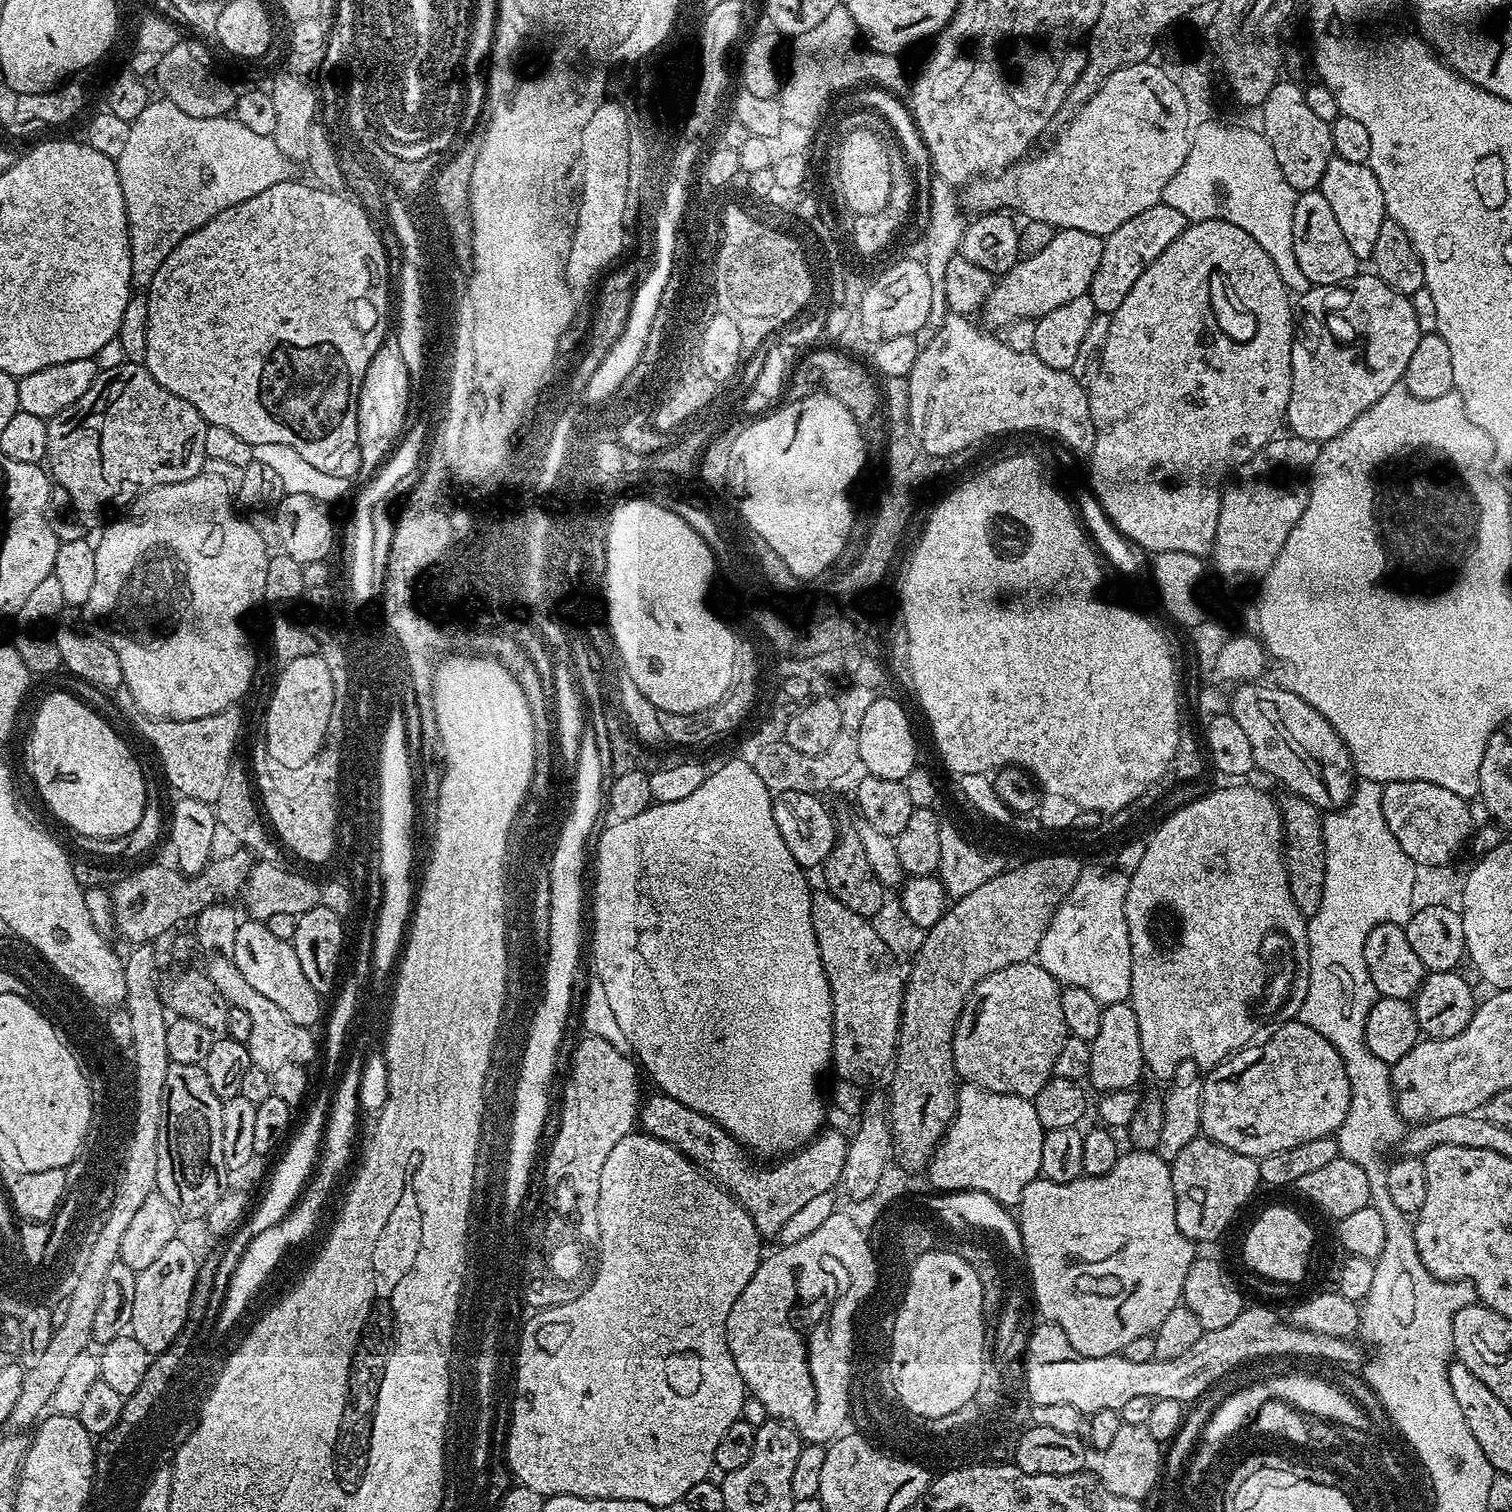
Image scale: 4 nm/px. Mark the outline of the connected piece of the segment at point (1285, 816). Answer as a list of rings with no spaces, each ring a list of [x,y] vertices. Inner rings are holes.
[[[1285,795],[1285,800],[1279,801],[1280,815],[1284,822],[1284,864],[1288,867],[1288,885],[1290,894],[1298,906],[1298,910],[1305,914],[1316,912],[1324,889],[1324,822],[1321,809],[1301,796]]]

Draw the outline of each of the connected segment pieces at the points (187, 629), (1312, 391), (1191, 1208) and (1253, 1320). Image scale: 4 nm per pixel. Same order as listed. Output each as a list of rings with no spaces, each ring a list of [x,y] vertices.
[[[203,474],[190,478],[186,482],[174,482],[166,486],[151,488],[143,493],[127,509],[128,516],[116,520],[95,541],[95,581],[91,587],[86,612],[92,615],[96,623],[95,631],[99,637],[109,644],[110,649],[118,656],[124,675],[123,687],[127,695],[131,696],[135,707],[141,708],[144,714],[152,718],[167,718],[169,720],[193,720],[206,718],[210,714],[218,714],[222,710],[239,705],[240,699],[248,692],[252,684],[252,675],[256,672],[256,652],[240,625],[240,619],[264,600],[266,590],[266,566],[270,555],[269,549],[264,549],[264,540],[260,532],[248,520],[243,520],[232,509],[233,493],[226,490],[224,483],[218,478],[210,478]]]
[[[1357,274],[1342,284],[1312,286],[1299,297],[1304,313],[1299,313],[1292,338],[1292,385],[1286,424],[1291,435],[1327,442],[1343,432],[1374,402],[1403,381],[1410,358],[1422,335],[1413,301],[1386,286],[1375,274]]]
[[[1201,1134],[1194,1137],[1188,1145],[1178,1154],[1178,1158],[1170,1161],[1172,1169],[1172,1185],[1176,1199],[1176,1221],[1178,1230],[1187,1240],[1216,1240],[1228,1228],[1228,1223],[1240,1212],[1240,1207],[1256,1192],[1256,1187],[1261,1187],[1260,1166],[1253,1157],[1238,1154],[1218,1142],[1209,1140]]]
[[[1248,1306],[1238,1314],[1238,1318],[1234,1318],[1234,1322],[1221,1328],[1207,1329],[1198,1342],[1178,1358],[1146,1361],[1128,1360],[1124,1354],[1102,1358],[1078,1354],[1078,1350],[1070,1346],[1070,1338],[1066,1338],[1055,1322],[1040,1322],[1033,1332],[1031,1329],[1026,1340],[1029,1363],[1023,1368],[1022,1384],[1028,1387],[1026,1396],[1032,1404],[1054,1406],[1062,1402],[1066,1406],[1078,1406],[1082,1414],[1091,1414],[1107,1408],[1124,1410],[1131,1400],[1139,1396],[1176,1400],[1188,1406],[1228,1372],[1261,1358],[1305,1356],[1308,1360],[1329,1360],[1332,1364],[1355,1360],[1356,1350],[1351,1339],[1310,1332],[1284,1320],[1279,1320],[1272,1308]]]

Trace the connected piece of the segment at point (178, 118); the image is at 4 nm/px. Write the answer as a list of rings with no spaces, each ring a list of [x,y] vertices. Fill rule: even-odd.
[[[156,98],[146,106],[146,110],[142,110],[142,114],[138,114],[136,120],[131,121],[131,126],[127,145],[115,161],[128,215],[132,282],[140,290],[147,289],[158,266],[166,262],[170,250],[174,250],[184,236],[201,228],[222,210],[244,202],[246,198],[254,198],[254,194],[294,176],[293,161],[284,157],[271,136],[254,134],[250,126],[242,126],[242,122],[235,118],[191,116],[178,110],[178,106],[169,100]]]

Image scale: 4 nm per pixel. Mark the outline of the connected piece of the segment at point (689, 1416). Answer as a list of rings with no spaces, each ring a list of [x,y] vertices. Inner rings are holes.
[[[643,1130],[628,1132],[626,1138],[622,1138],[622,1142],[616,1143],[614,1150],[610,1150],[610,1158],[606,1158],[606,1163],[602,1166],[602,1186],[600,1188],[603,1191],[600,1202],[600,1220],[603,1221],[604,1228],[604,1264],[601,1264],[599,1279],[596,1280],[595,1287],[592,1287],[591,1292],[588,1292],[588,1295],[585,1295],[583,1299],[578,1300],[575,1304],[570,1304],[567,1308],[559,1308],[556,1312],[544,1313],[542,1316],[532,1320],[532,1324],[528,1325],[527,1336],[524,1336],[524,1341],[515,1349],[516,1397],[512,1400],[512,1425],[508,1428],[508,1456],[506,1456],[506,1463],[511,1471],[511,1475],[523,1487],[534,1490],[538,1495],[545,1498],[549,1496],[581,1496],[582,1498],[602,1498],[603,1500],[637,1500],[638,1502],[646,1502],[654,1510],[658,1510],[662,1506],[666,1506],[666,1502],[683,1500],[686,1490],[690,1490],[690,1486],[709,1479],[711,1472],[708,1471],[713,1471],[718,1442],[722,1442],[722,1434],[726,1434],[726,1430],[730,1430],[733,1422],[741,1419],[743,1412],[740,1411],[744,1408],[746,1389],[742,1382],[742,1374],[738,1374],[738,1366],[734,1366],[734,1358],[730,1354],[728,1335],[726,1334],[726,1318],[730,1318],[730,1310],[734,1306],[738,1294],[742,1294],[742,1290],[746,1290],[746,1282],[750,1282],[754,1278],[754,1270],[758,1270],[762,1259],[762,1251],[760,1252],[762,1237],[760,1231],[756,1229],[756,1223],[752,1220],[751,1214],[728,1191],[727,1187],[717,1184],[712,1177],[700,1171],[695,1163],[689,1160],[676,1145],[659,1140],[656,1136],[649,1136]]]

